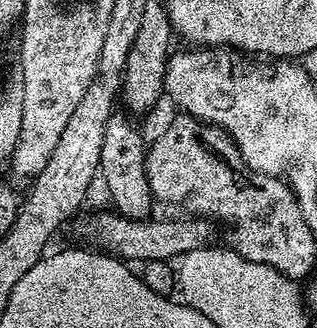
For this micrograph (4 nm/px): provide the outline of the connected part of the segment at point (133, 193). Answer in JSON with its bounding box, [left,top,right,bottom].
[99,113,154,221]

